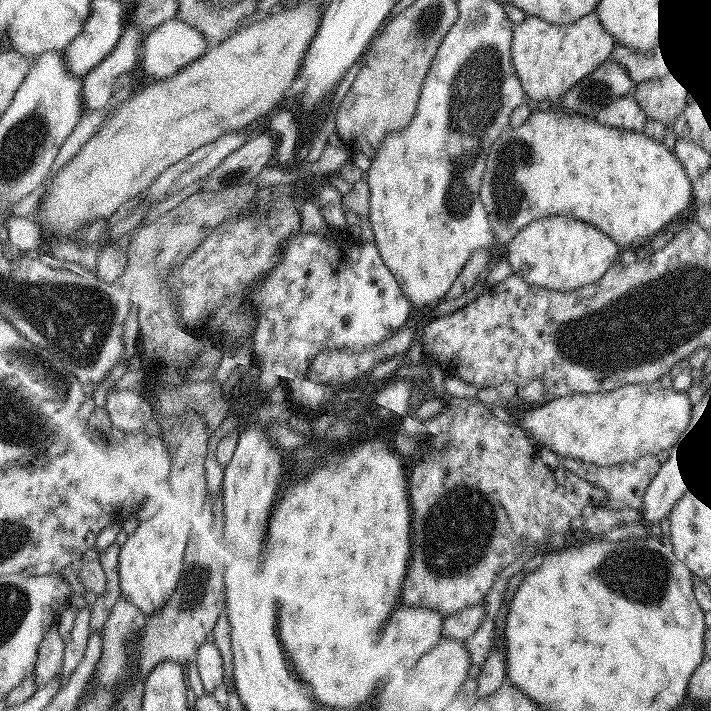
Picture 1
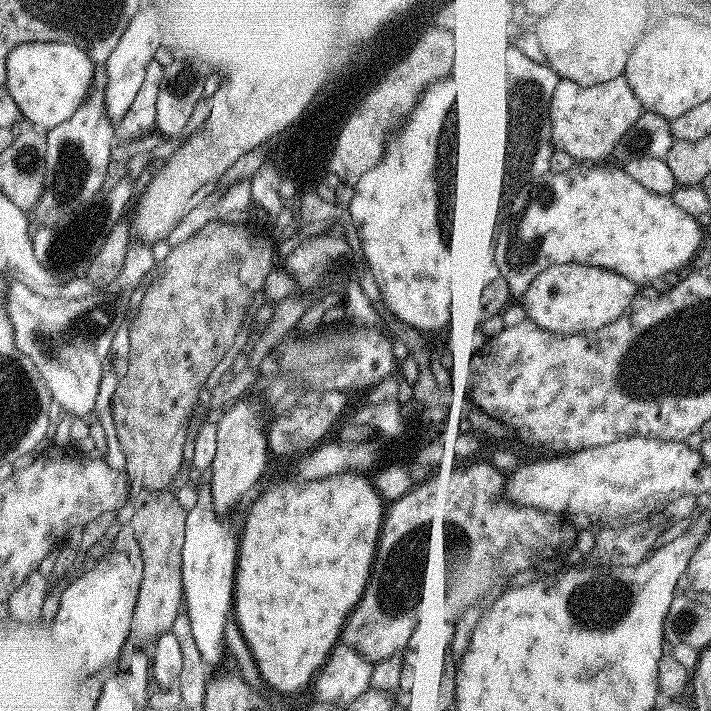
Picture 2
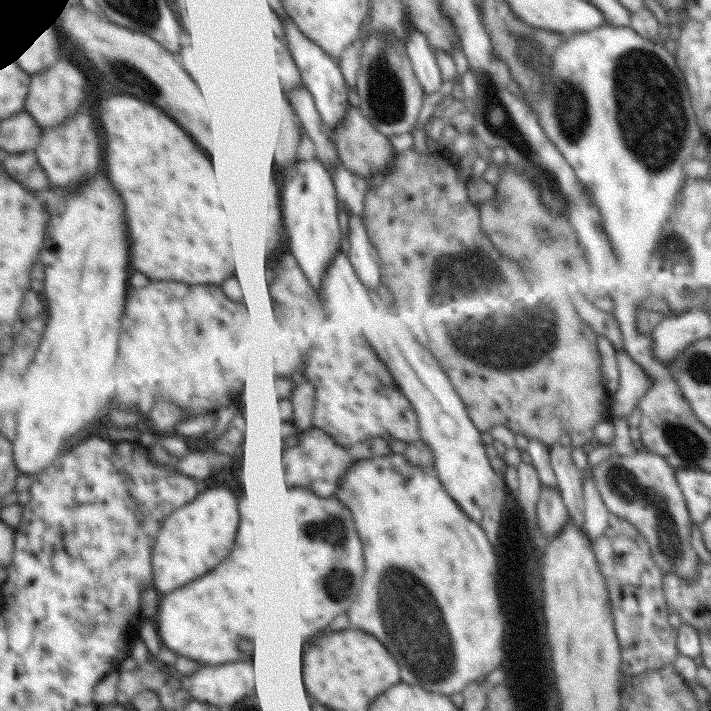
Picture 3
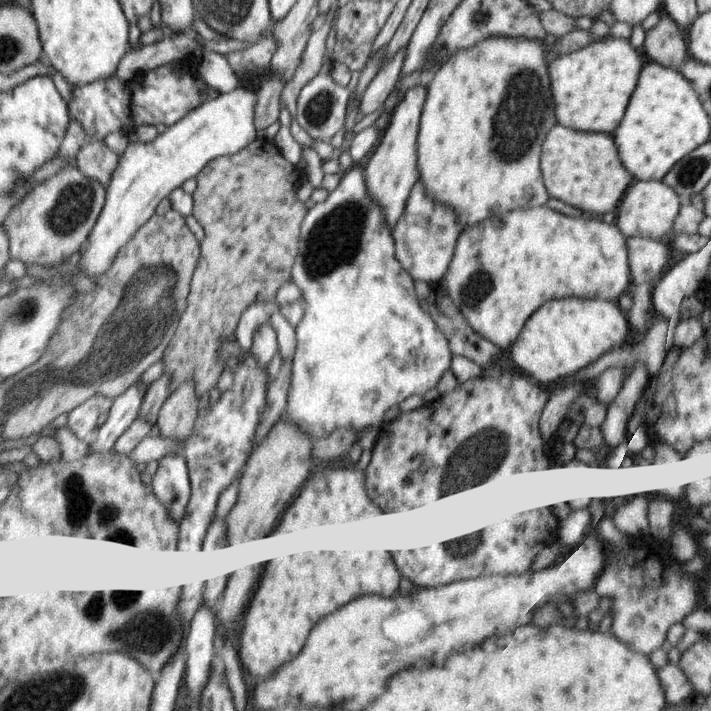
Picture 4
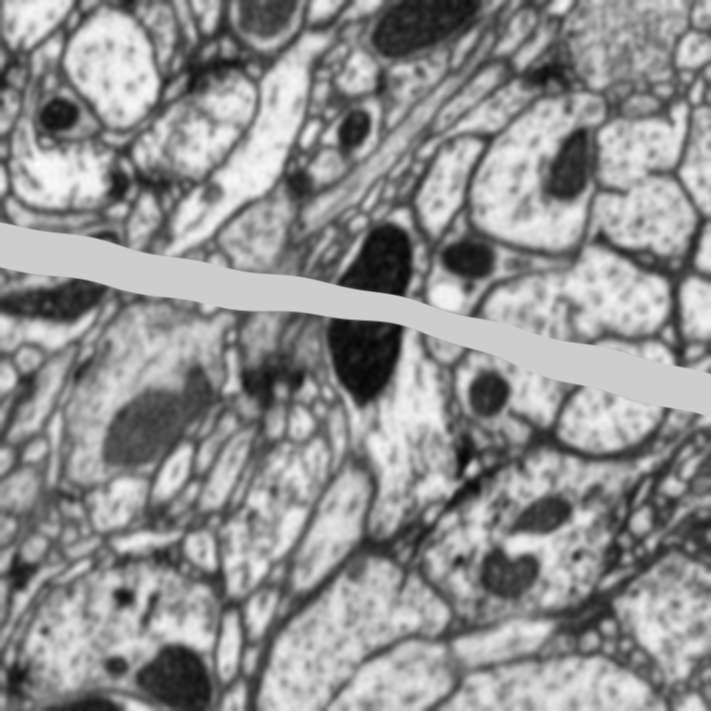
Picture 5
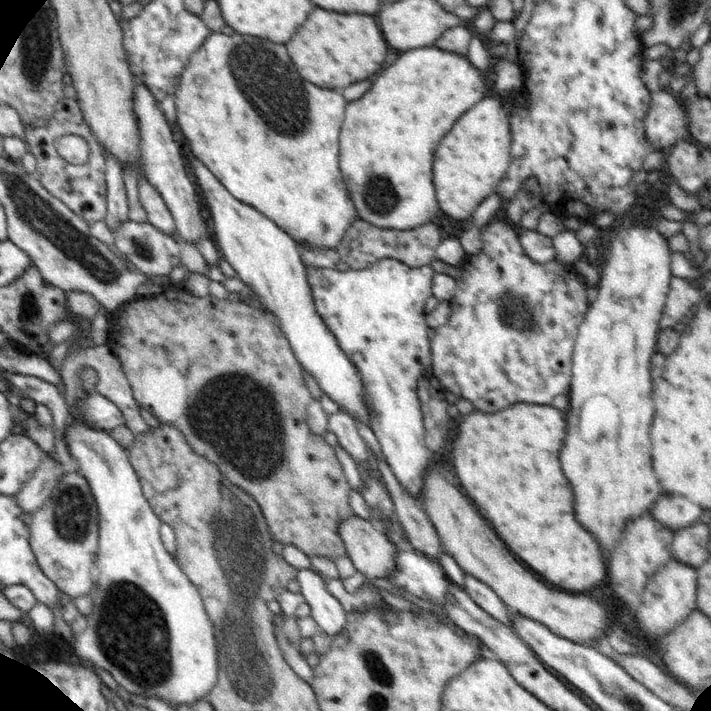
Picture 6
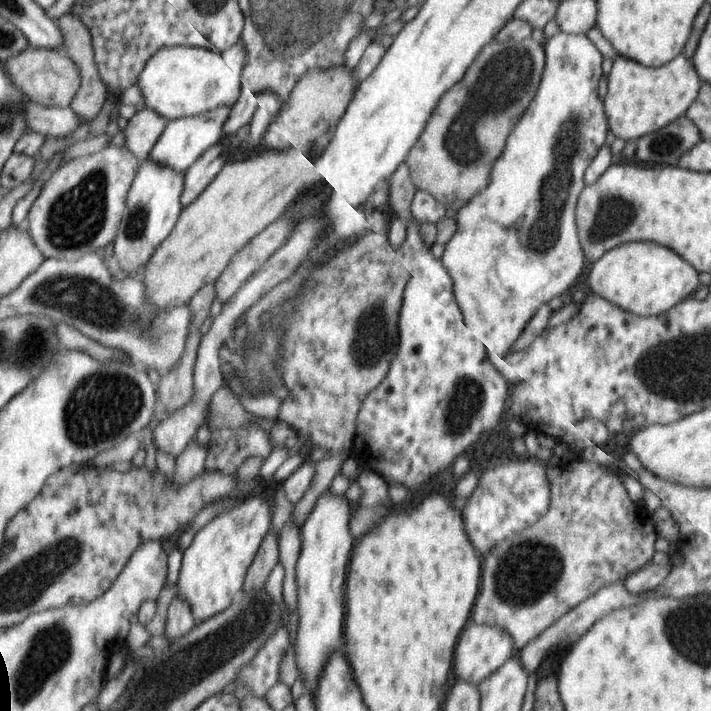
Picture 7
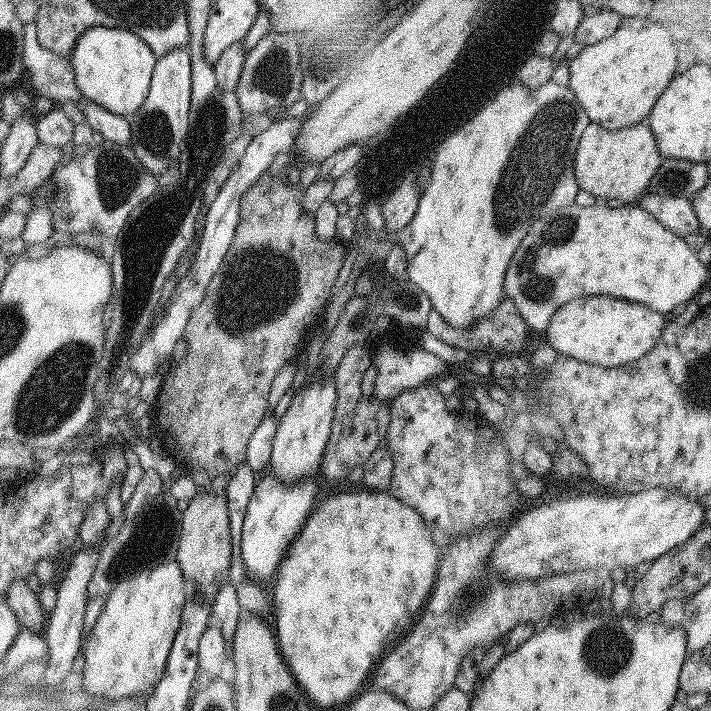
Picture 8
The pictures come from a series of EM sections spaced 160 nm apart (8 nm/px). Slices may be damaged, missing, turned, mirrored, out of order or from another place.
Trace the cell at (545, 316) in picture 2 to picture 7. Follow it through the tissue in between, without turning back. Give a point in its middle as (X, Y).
(648, 279)

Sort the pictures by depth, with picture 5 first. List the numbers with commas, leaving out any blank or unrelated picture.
5, 4, 6, 3, 8, 2, 1, 7

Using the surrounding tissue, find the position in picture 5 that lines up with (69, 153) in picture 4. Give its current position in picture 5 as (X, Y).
(109, 200)

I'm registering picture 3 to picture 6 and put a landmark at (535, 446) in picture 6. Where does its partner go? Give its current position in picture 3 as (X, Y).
(169, 237)

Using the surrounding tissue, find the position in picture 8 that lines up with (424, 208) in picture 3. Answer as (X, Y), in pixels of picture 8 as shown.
(199, 402)

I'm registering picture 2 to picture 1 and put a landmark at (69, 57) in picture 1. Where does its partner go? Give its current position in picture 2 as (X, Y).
(91, 131)

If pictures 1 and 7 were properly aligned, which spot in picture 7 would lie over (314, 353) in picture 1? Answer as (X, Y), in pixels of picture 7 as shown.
(415, 416)

